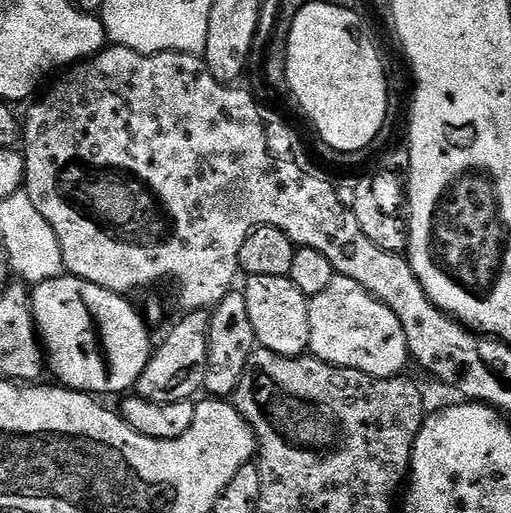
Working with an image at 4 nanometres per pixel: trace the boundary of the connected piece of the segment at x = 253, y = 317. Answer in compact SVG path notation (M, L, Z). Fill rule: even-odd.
M253 274L246 281L247 286L244 285L242 291L245 296L245 305L249 308L249 320L253 323L256 343L262 349L273 352L277 356L285 356L286 358L304 357L311 349L311 341L309 340L309 308L311 303L303 295L301 288L297 288L297 284L293 284L290 277L257 276Z

